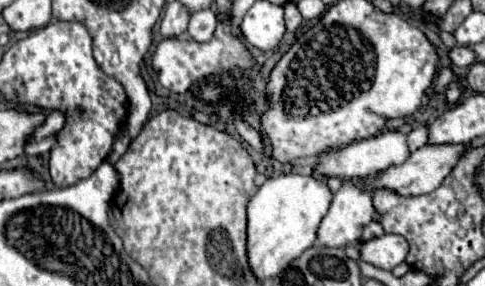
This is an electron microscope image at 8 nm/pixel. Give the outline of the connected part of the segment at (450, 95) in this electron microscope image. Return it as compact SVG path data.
M453 82L453 84L449 84L447 90L445 90L445 102L447 102L449 106L451 106L451 104L457 104L459 98L461 98L461 92L463 92L461 82Z

